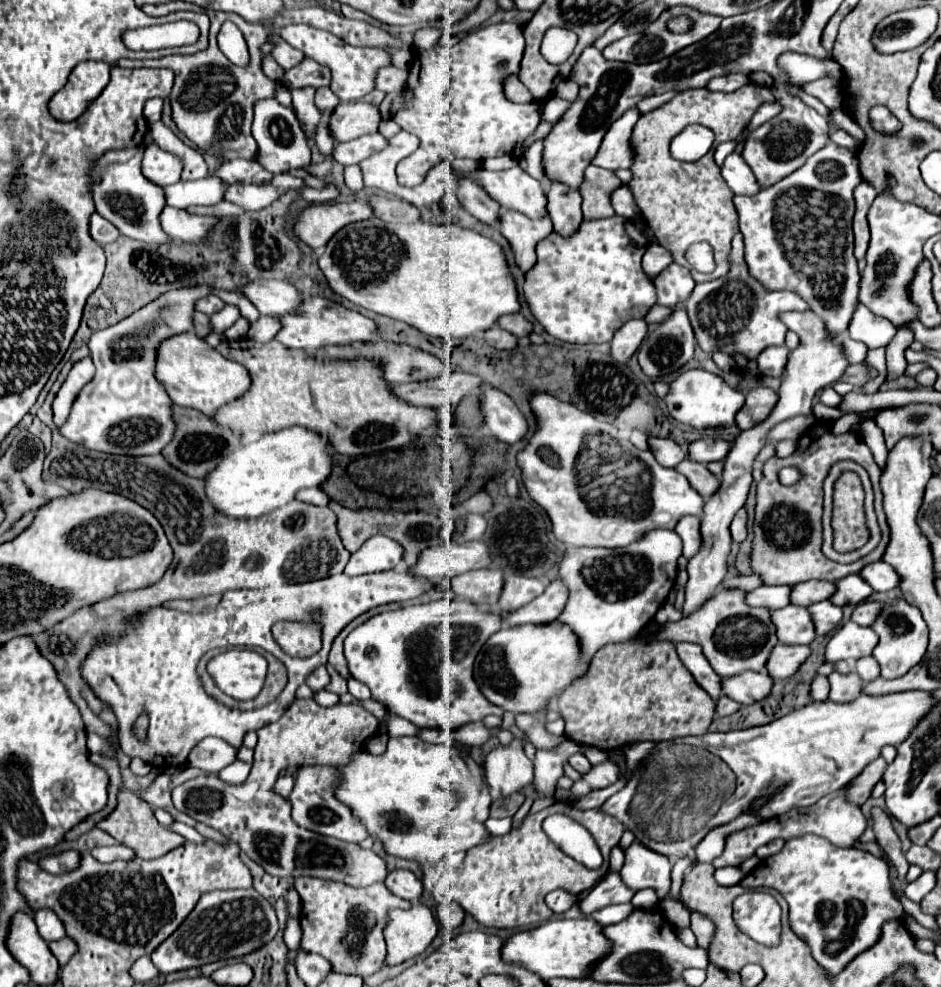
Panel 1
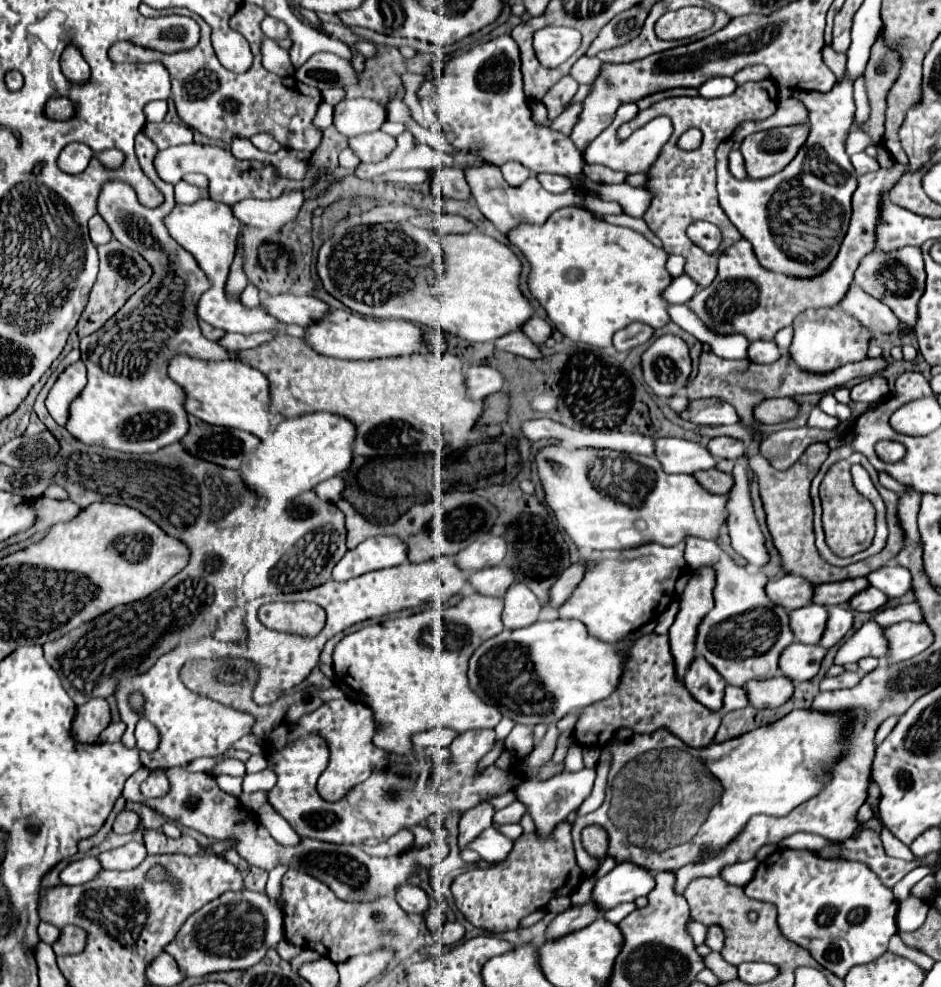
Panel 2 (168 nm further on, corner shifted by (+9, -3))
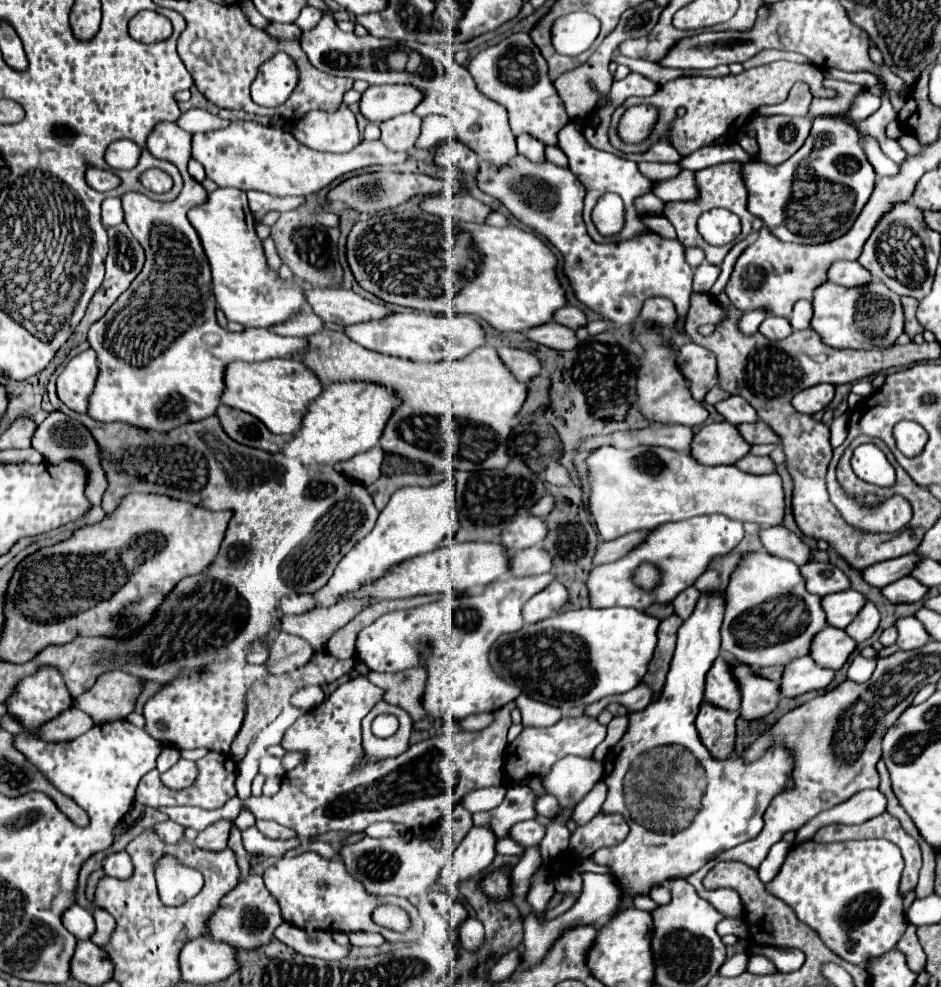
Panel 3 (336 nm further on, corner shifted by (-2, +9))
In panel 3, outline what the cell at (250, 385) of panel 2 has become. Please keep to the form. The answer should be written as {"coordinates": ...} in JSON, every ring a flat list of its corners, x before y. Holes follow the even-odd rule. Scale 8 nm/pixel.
{"coordinates":[[281,358,257,364,233,362,227,366,225,382,223,404,257,416,273,434,295,434,309,404,323,392,323,384,303,362]]}

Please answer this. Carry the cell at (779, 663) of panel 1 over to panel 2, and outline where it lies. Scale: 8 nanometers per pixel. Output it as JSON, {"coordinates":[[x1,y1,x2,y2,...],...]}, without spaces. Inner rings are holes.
{"coordinates":[[794,642,780,654,780,672,792,682,810,680,818,672,824,654,826,648,822,646,806,646]]}

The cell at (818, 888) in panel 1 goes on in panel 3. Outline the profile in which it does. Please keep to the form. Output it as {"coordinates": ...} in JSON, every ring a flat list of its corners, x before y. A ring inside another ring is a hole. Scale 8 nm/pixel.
{"coordinates":[[809,840,789,850,779,874,767,884,767,892,787,902,795,910,797,918,811,926,827,948,831,948,839,958,851,964,863,964,865,960,883,956,883,952,895,948,905,932,903,898,899,896,901,870,901,852,889,840,851,840,835,844,819,844]]}

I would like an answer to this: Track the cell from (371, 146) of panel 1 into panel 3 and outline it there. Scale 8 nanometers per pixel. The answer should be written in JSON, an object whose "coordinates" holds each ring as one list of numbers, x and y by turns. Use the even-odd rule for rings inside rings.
{"coordinates":[[413,112,381,122,381,140,393,152,411,150,421,132,421,118]]}

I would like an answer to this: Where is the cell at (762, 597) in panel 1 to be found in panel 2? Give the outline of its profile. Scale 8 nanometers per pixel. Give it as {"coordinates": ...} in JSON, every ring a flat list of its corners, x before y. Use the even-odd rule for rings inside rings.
{"coordinates":[[782,576,766,584,766,596,784,610,796,610,812,600,812,584,800,576]]}

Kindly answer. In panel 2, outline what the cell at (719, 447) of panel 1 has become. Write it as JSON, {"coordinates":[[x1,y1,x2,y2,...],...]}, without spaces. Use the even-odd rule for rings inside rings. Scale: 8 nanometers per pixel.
{"coordinates":[[712,438,708,442,708,452,712,452,714,458,728,458,738,460,744,454,744,444,734,438]]}

